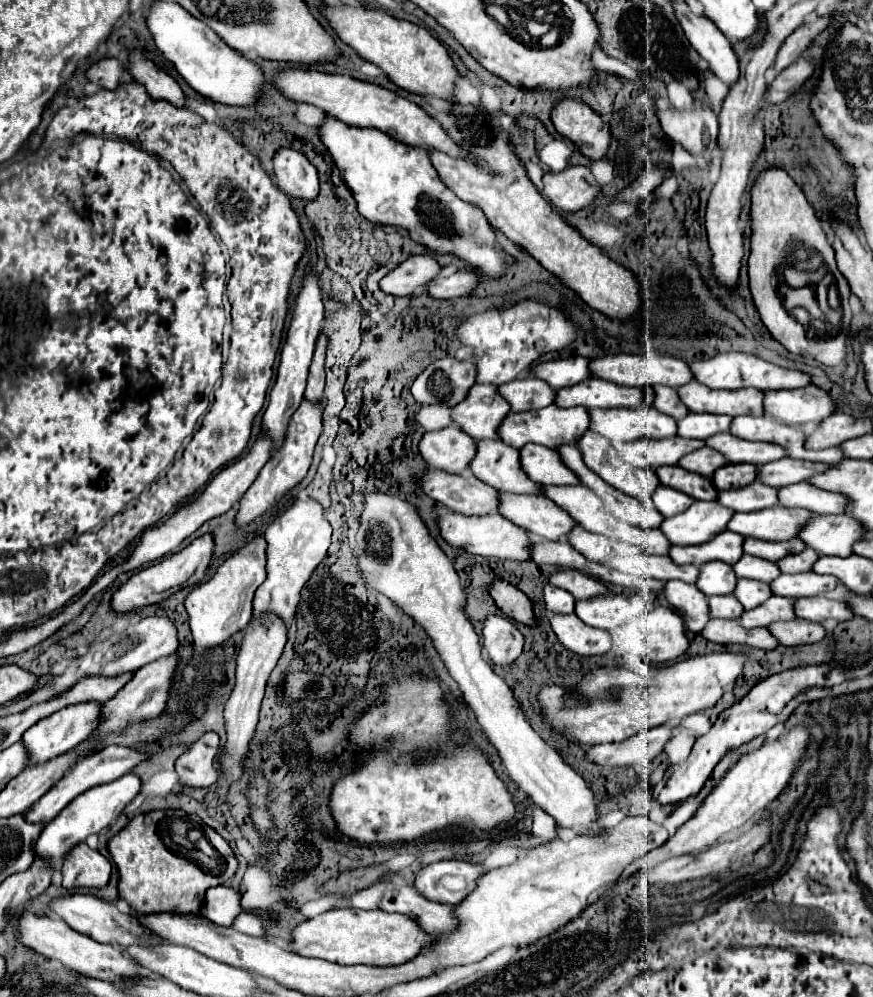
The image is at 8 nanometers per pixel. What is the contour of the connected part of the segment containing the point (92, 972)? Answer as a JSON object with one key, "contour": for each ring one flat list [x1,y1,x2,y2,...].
{"contour":[[24,911,18,919,18,941,22,945,26,945,28,949,32,949,44,957,58,959,58,961,62,961,64,967,74,969,74,971,88,975,88,977,96,977,96,979,104,979,104,981,116,981,116,979,138,975,138,965,134,965,134,961,124,957,124,953,118,947,98,943,92,937,74,931,68,923,64,923,58,917,36,915,36,913]]}

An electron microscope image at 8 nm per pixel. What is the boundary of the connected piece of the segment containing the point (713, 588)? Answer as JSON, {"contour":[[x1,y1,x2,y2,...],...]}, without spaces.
{"contour":[[710,561,700,567,700,577,696,581,696,587,704,595,730,595,734,593,736,583,738,577,732,565,722,561]]}

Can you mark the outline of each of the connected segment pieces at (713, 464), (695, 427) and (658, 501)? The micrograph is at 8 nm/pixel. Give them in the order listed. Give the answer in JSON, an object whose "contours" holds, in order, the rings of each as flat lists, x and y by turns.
{"contours":[[[702,447,694,453,688,453,686,457,682,457,682,463,678,463,680,467,684,467,686,471,694,471,698,475,704,475,704,477,712,477,716,469,728,465,726,457,722,453,718,453,716,449,710,449,710,447]],[[690,413,678,421,678,435,690,439,708,439,716,433,728,431,732,423,730,415,710,415,710,413]],[[660,485,654,491,652,501,654,501,656,509,664,517,674,517,674,515,686,511,694,503,694,499,692,497,686,497,686,493,678,493,676,489,670,489,670,487,664,487,664,485]]]}

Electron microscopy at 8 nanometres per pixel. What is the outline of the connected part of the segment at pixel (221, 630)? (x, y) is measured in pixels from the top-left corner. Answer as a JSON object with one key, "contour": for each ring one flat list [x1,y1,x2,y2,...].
{"contour":[[262,535,250,539,242,549,238,549,234,555,230,555,212,575,212,579,196,585,186,601,186,613,190,617,190,629,194,635,194,655,184,669,184,687,180,689,182,695,188,695,188,691,194,685,194,679,198,675,196,665,200,663,202,655,206,655,208,649,222,645,226,639,230,639,236,631,244,629,252,617,252,599,254,591,264,583,266,579,266,539]]}

